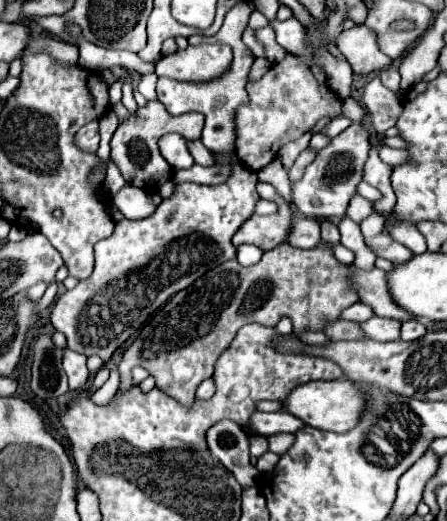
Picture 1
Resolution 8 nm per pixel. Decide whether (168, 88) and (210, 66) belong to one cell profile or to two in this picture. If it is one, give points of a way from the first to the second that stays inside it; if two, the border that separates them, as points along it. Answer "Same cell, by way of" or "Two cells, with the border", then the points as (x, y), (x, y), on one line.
Two cells, with the border (158, 77), (165, 76), (177, 81), (188, 82), (203, 82), (215, 79), (215, 77), (223, 75), (229, 69), (229, 65), (233, 61), (233, 50)

